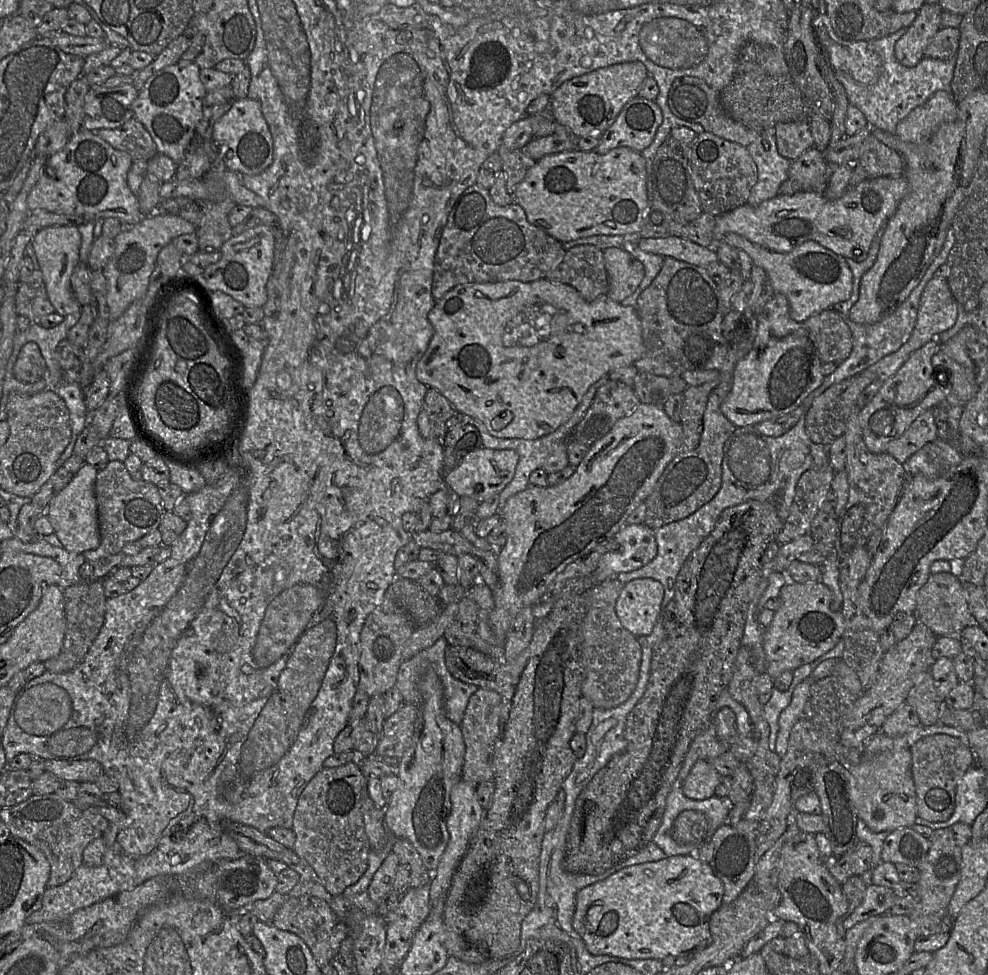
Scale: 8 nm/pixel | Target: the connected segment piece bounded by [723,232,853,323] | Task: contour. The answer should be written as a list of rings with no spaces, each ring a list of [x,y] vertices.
[[[733,232],[726,233],[723,240],[735,249],[745,251],[753,265],[766,272],[774,293],[786,296],[790,317],[796,322],[803,323],[814,314],[830,309],[834,304],[846,301],[851,296],[853,275],[846,258],[814,241],[807,241],[790,252],[777,253]]]

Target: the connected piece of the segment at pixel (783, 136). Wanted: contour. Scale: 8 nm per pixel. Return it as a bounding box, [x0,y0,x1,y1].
[775,121,814,161]

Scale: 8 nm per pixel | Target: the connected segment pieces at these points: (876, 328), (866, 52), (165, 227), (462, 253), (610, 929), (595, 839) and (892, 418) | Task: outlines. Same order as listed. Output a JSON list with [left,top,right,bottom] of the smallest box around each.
[[802,228,956,411],[812,15,956,134],[102,215,197,320],[432,183,566,300],[572,855,724,959],[563,500,784,875],[858,340,950,453]]

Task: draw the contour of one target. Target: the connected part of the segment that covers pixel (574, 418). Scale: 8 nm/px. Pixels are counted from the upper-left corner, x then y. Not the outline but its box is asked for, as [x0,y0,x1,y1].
[463,373,609,511]

